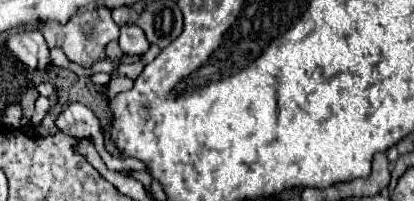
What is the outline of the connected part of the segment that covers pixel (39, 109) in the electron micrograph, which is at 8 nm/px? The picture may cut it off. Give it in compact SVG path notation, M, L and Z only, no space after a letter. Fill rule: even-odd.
M39 96L35 103L35 111L31 119L31 127L38 127L46 114L51 110L51 107L53 107L55 104L56 100Z

